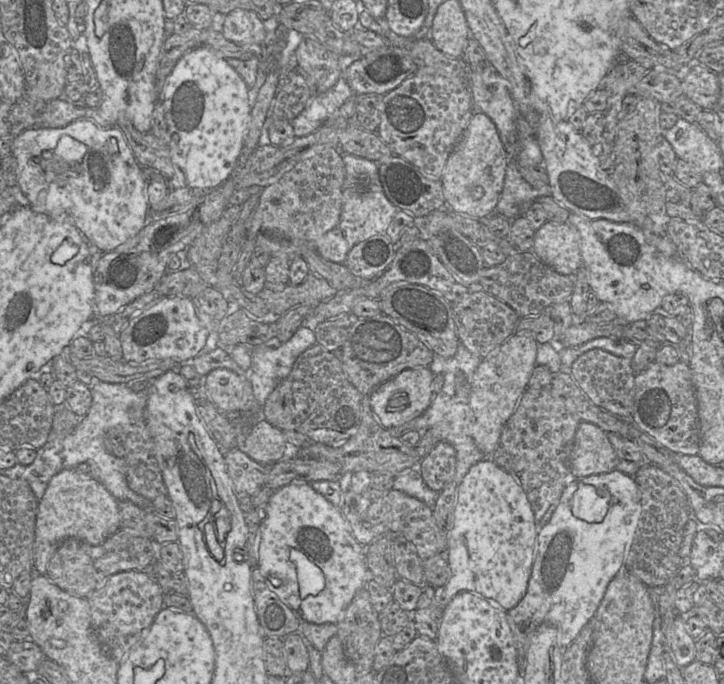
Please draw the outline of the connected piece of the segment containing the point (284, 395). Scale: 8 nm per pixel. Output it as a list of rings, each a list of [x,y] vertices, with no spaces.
[[[283,379],[261,407],[261,417],[282,431],[295,427],[292,383]]]

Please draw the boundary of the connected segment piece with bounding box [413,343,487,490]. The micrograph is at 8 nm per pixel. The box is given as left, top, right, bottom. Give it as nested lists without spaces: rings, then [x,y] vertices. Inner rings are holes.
[[[459,343],[456,354],[444,358],[434,354],[433,361],[428,366],[434,375],[442,374],[444,384],[440,392],[434,395],[430,406],[419,417],[414,419],[414,429],[424,431],[428,428],[440,429],[441,441],[447,441],[456,450],[456,472],[454,481],[457,490],[471,466],[487,458],[476,446],[471,435],[472,410],[469,405],[471,386],[475,371],[482,359],[471,353],[462,343]]]

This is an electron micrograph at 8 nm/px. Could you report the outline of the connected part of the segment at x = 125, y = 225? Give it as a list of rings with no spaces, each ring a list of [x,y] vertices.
[[[84,116],[60,128],[31,127],[13,139],[11,153],[18,163],[18,185],[32,210],[53,218],[70,218],[90,244],[104,253],[134,237],[148,221],[142,166],[117,125],[101,125]]]

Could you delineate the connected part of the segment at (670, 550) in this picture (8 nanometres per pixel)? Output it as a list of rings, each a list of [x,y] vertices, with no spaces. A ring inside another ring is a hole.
[[[642,462],[634,476],[640,492],[641,511],[637,529],[623,565],[623,571],[636,576],[647,588],[662,587],[670,583],[686,562],[679,555],[683,530],[689,520],[690,507],[679,483],[657,465]]]

